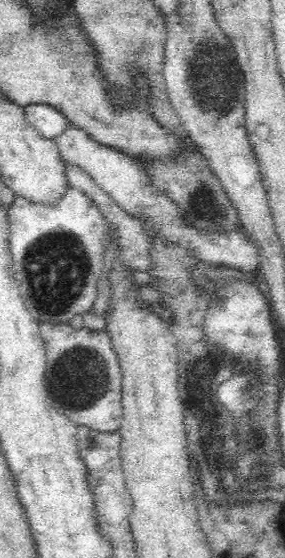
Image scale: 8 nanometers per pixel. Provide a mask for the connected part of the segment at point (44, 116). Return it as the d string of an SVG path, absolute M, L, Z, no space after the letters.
M28 104L24 109L29 122L47 140L56 142L56 138L72 125L63 111L51 105Z

